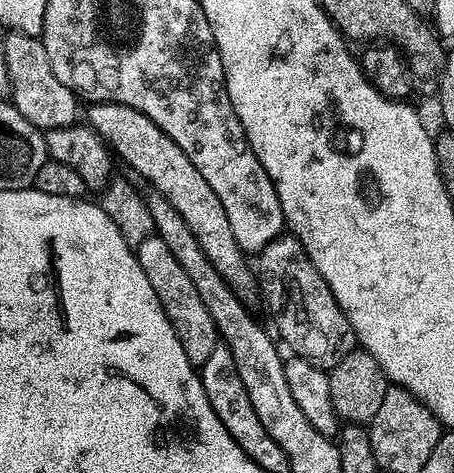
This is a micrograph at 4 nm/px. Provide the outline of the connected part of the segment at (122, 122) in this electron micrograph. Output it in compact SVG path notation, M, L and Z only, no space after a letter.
M93 103L87 108L87 126L94 129L96 135L104 140L113 152L116 151L148 182L151 190L162 193L166 201L180 214L182 221L197 237L204 235L224 235L225 224L221 222L222 212L216 201L216 194L206 179L194 169L190 157L170 141L156 125L151 123L136 109L116 103Z

